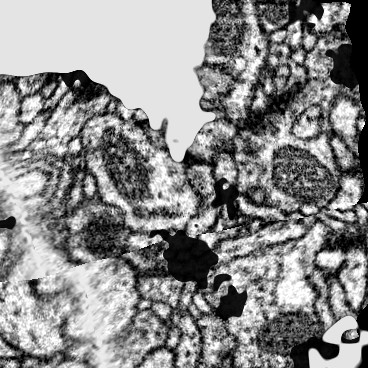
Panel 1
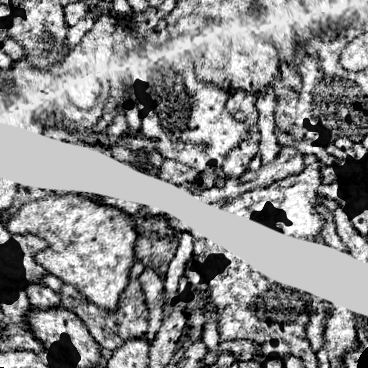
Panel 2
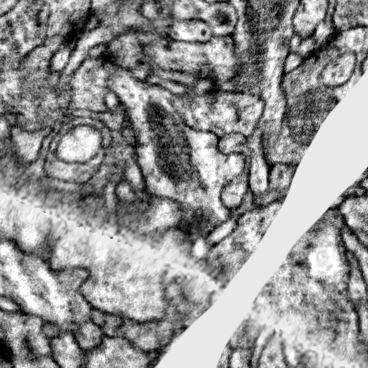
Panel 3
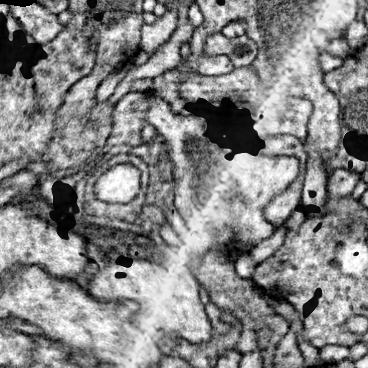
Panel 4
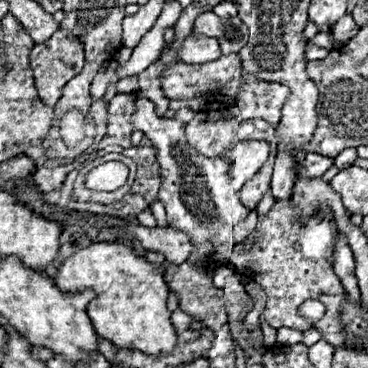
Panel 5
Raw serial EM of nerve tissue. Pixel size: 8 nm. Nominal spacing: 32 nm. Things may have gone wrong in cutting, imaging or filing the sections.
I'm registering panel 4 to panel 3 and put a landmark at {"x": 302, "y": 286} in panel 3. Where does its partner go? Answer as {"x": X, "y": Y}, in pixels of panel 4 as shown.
{"x": 335, "y": 283}

